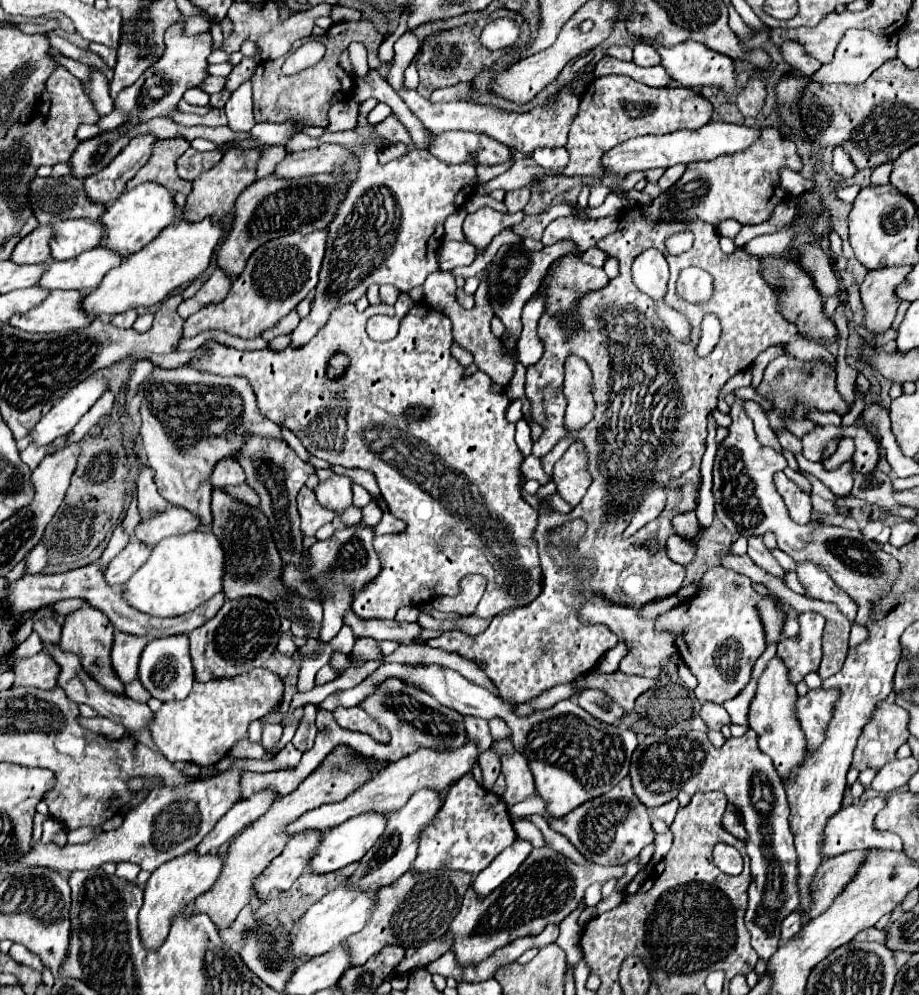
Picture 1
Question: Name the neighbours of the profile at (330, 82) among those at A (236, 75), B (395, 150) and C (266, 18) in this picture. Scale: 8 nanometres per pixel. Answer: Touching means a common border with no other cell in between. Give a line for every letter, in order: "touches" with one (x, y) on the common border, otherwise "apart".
A: touches (254, 69)
B: apart
C: touches (272, 60)

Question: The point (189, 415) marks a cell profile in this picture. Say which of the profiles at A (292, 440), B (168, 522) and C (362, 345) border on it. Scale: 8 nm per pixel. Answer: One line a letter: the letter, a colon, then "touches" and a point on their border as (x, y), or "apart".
A: touches (281, 432)
B: touches (188, 511)
C: touches (250, 386)

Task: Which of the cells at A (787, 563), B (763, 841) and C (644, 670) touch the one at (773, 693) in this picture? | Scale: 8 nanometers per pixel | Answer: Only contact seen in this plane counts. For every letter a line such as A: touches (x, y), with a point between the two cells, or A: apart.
A: apart
B: touches (765, 752)
C: apart

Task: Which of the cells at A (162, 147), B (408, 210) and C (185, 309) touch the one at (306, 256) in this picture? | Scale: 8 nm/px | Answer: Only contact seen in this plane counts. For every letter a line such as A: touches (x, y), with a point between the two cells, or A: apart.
A: apart
B: touches (322, 259)
C: touches (212, 303)

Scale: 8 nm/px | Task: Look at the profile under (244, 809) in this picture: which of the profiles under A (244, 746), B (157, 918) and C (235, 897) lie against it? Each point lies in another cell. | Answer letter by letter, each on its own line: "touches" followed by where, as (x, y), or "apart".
A: apart
B: touches (203, 854)
C: touches (255, 820)

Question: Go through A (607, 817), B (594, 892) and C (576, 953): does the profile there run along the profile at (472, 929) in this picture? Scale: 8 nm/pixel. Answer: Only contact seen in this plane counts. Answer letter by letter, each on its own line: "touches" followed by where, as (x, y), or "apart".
A: touches (606, 865)
B: touches (588, 886)
C: touches (571, 912)

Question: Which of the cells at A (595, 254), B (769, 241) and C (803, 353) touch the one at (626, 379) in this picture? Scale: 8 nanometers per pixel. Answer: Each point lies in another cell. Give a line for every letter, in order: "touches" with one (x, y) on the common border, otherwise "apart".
A: touches (603, 250)
B: touches (749, 254)
C: touches (790, 339)

